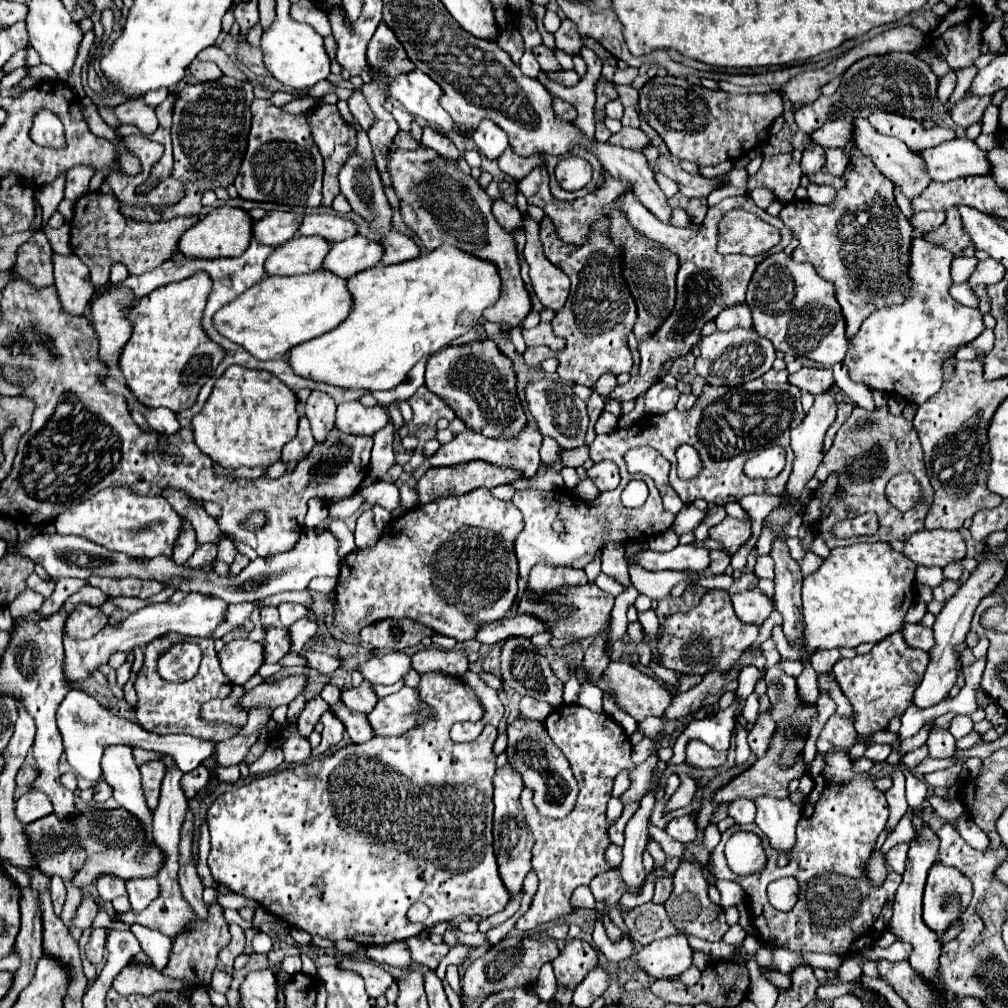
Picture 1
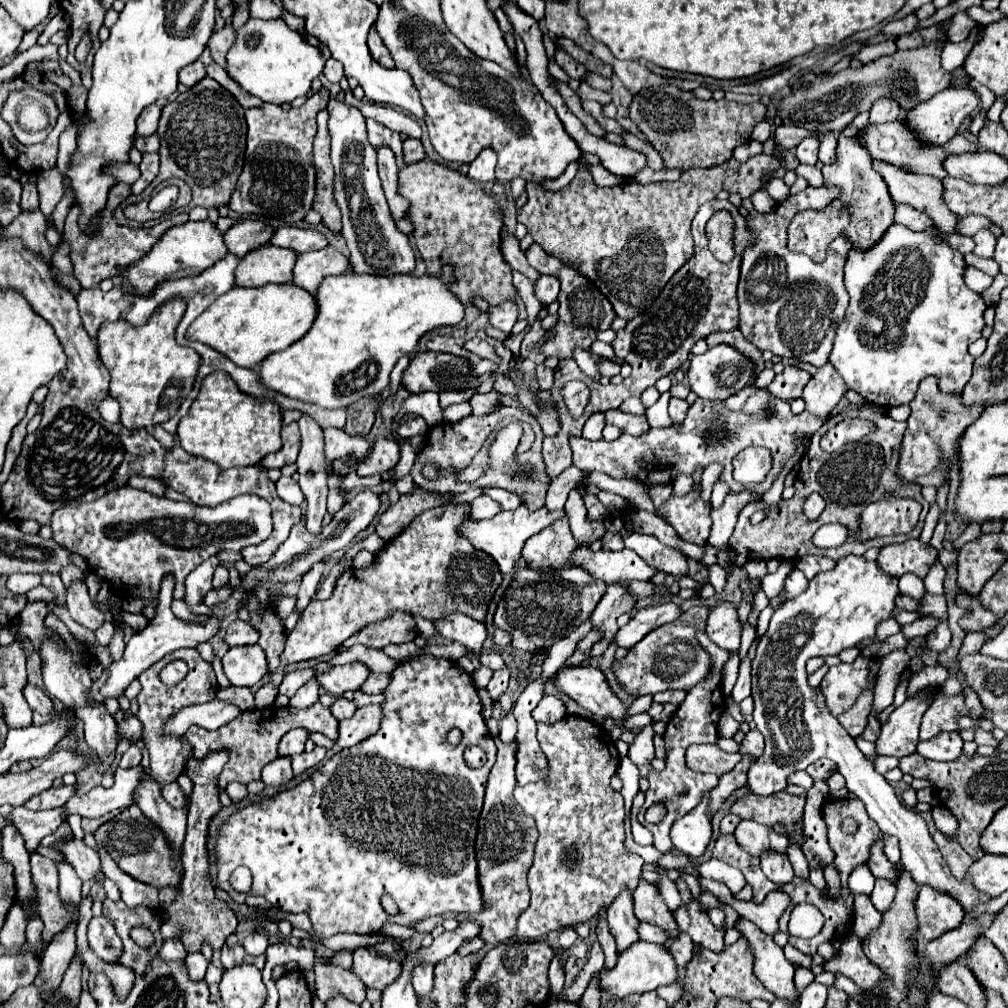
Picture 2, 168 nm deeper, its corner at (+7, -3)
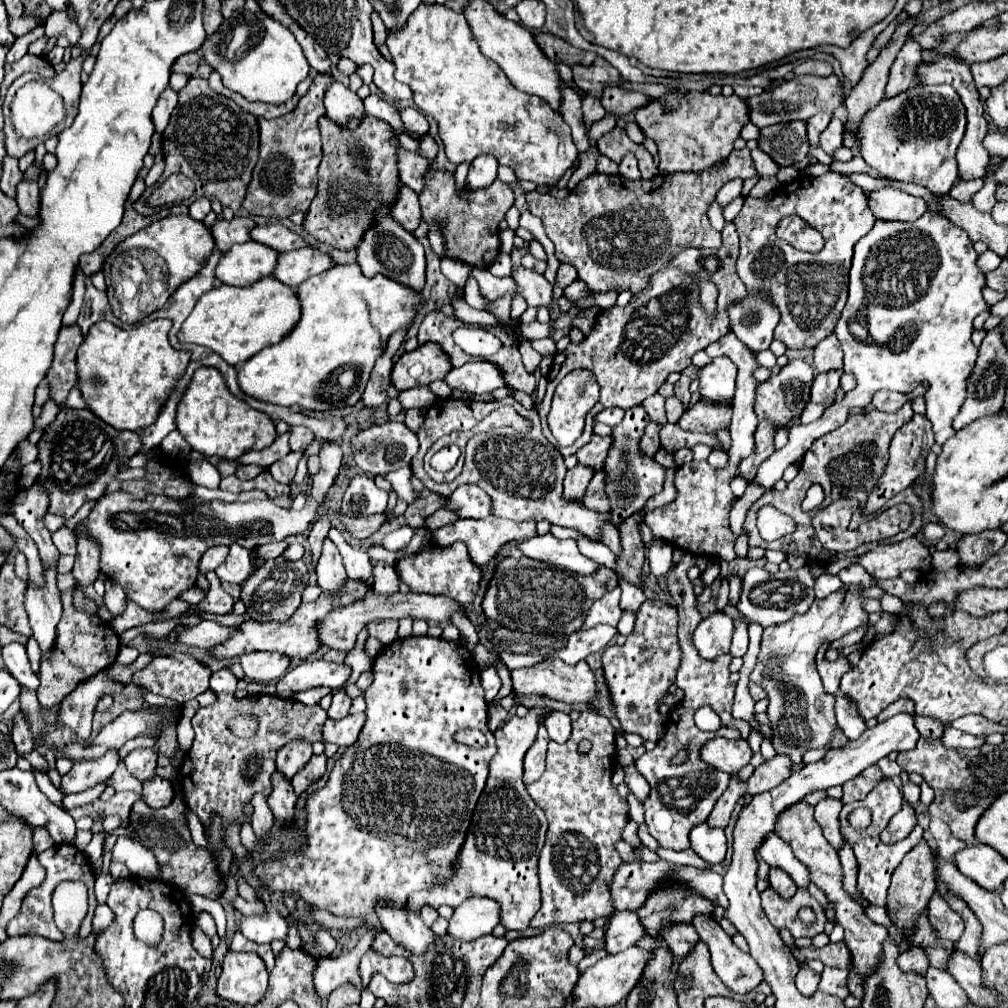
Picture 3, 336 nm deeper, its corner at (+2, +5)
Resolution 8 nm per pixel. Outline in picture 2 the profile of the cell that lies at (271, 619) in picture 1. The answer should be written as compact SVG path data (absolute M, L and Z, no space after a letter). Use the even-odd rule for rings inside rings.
M235 620L225 634L225 642L229 646L247 646L247 644L257 644L257 628L251 624L245 624L243 620Z

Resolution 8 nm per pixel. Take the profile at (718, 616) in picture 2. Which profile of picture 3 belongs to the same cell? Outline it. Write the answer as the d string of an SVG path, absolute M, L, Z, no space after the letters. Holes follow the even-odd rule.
M720 612L704 618L694 632L694 646L704 660L714 660L730 650L734 624L732 618Z

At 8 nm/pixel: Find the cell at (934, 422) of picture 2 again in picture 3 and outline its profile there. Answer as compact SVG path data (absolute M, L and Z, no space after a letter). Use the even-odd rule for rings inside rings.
M914 414L914 418L904 424L894 436L892 436L892 442L890 442L890 456L888 456L888 462L886 462L886 468L884 468L884 474L882 478L878 478L878 484L874 484L874 488L870 490L870 498L866 500L864 508L862 508L862 516L868 516L868 514L874 514L878 512L892 496L896 496L898 492L906 490L914 480L916 476L924 470L924 458L926 454L930 452L934 444L934 438L932 438L932 426L930 426L930 420L926 416L920 416L920 414Z

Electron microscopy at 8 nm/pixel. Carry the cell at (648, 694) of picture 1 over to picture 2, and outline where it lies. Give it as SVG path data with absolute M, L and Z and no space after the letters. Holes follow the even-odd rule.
M593 666L559 670L555 684L561 692L595 716L625 718L629 706L611 690L605 674Z

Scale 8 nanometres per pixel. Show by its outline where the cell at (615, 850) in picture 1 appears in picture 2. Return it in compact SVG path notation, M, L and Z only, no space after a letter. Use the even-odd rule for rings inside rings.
M641 878L635 892L633 892L633 898L635 898L635 916L639 920L667 928L671 938L679 934L677 924L673 920L673 914L669 912L667 904L665 904L665 900L659 894L659 888L655 884L649 884L647 880Z

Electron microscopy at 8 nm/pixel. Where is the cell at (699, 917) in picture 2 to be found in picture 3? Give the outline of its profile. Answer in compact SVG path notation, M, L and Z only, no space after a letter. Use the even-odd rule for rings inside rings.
M696 916L692 926L700 934L700 940L710 948L714 972L732 992L746 994L764 980L762 968L758 968L756 960L736 948L732 938L720 928L714 918Z

